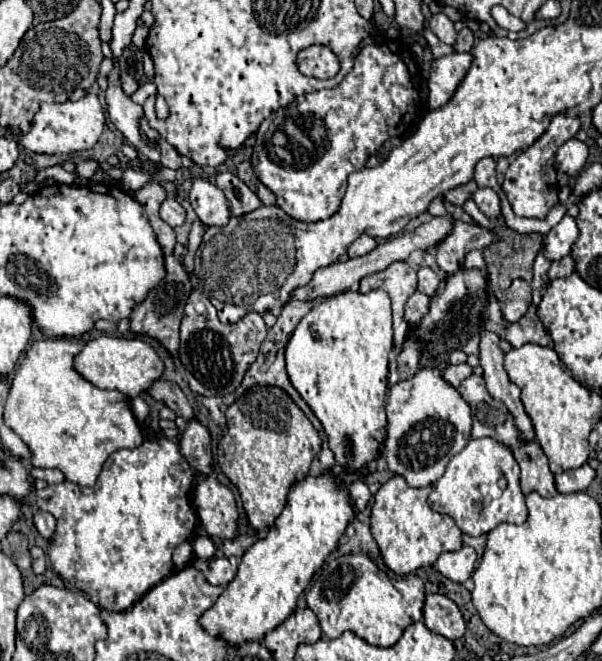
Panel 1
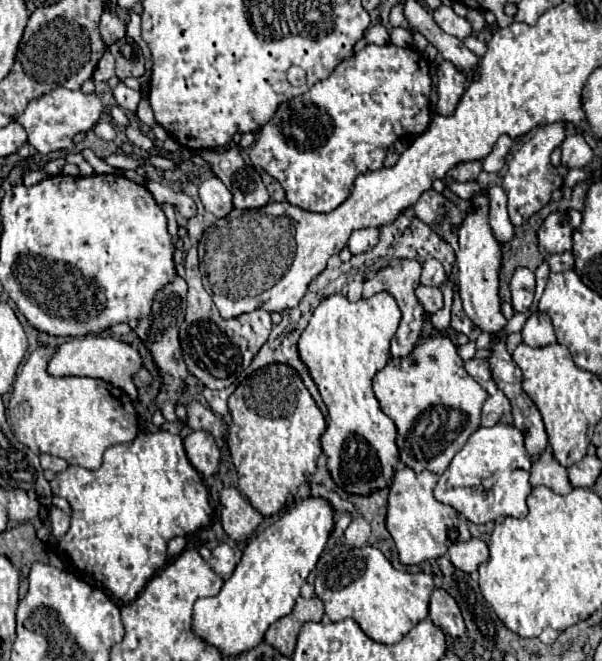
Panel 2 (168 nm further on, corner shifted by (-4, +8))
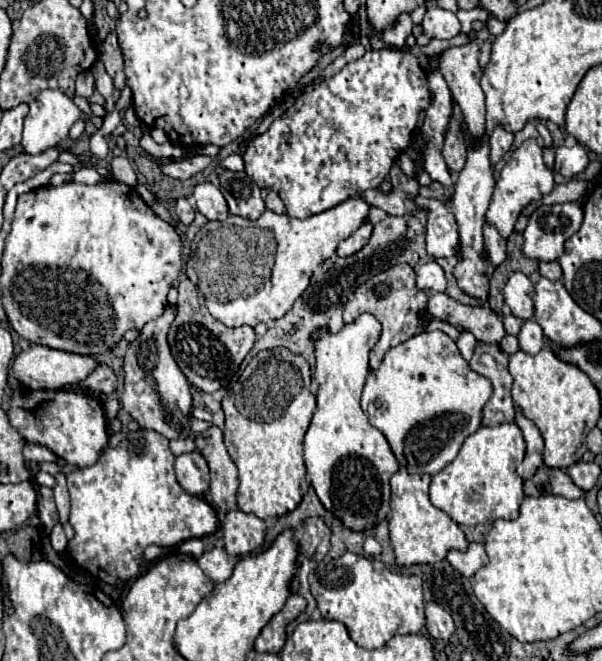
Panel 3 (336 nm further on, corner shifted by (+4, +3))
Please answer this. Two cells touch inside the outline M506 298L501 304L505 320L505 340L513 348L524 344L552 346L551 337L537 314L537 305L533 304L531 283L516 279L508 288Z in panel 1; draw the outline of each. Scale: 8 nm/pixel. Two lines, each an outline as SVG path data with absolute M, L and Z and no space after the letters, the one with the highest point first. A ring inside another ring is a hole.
M516 279L508 288L501 304L501 312L507 323L518 322L533 303L531 283Z
M533 303L518 322L507 323L504 338L513 348L529 343L552 346L551 337L537 314L537 305Z

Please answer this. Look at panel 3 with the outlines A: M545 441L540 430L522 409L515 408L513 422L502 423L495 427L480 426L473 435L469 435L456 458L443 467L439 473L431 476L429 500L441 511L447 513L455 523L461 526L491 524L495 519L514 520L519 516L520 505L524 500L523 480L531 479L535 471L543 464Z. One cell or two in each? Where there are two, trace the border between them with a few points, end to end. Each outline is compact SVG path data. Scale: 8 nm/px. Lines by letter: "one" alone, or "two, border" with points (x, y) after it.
A: two, border (513, 421), (521, 431), (525, 444), (524, 456), (515, 469), (523, 479)

